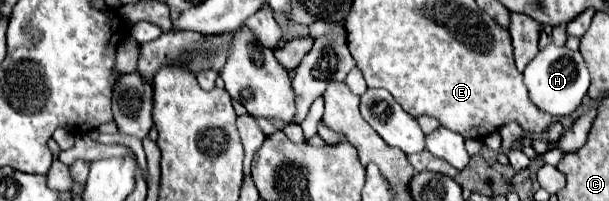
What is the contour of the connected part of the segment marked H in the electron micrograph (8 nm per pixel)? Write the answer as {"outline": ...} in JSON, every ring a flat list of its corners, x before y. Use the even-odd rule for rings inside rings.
{"outline":[[549,44,531,60,531,64,527,64,523,70,523,82,529,90,529,98,535,106,539,106,539,110,549,112,551,116,567,116,581,104,589,88,589,70,579,52]]}

